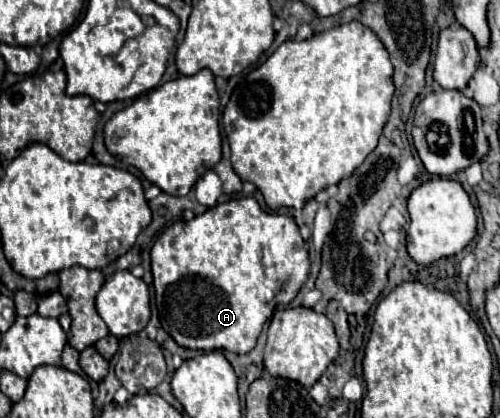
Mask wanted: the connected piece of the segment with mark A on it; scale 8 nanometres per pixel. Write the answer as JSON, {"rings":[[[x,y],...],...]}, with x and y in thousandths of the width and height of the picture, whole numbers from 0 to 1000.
{"rings":[[[512,474],[456,478],[380,531],[348,531],[316,565],[300,612],[324,785],[360,828],[384,837],[500,842],[512,828],[528,770],[544,756],[552,722],[572,727],[572,713],[584,718],[616,670],[620,651],[616,598],[588,522],[524,502]]]}

